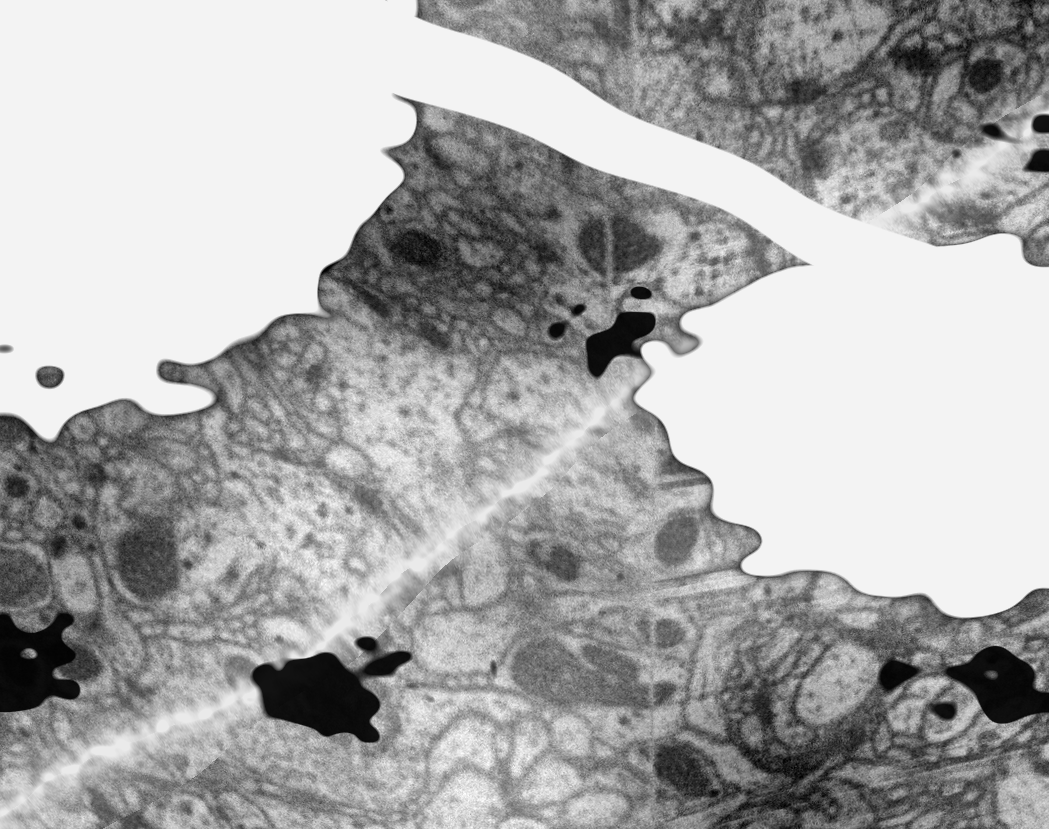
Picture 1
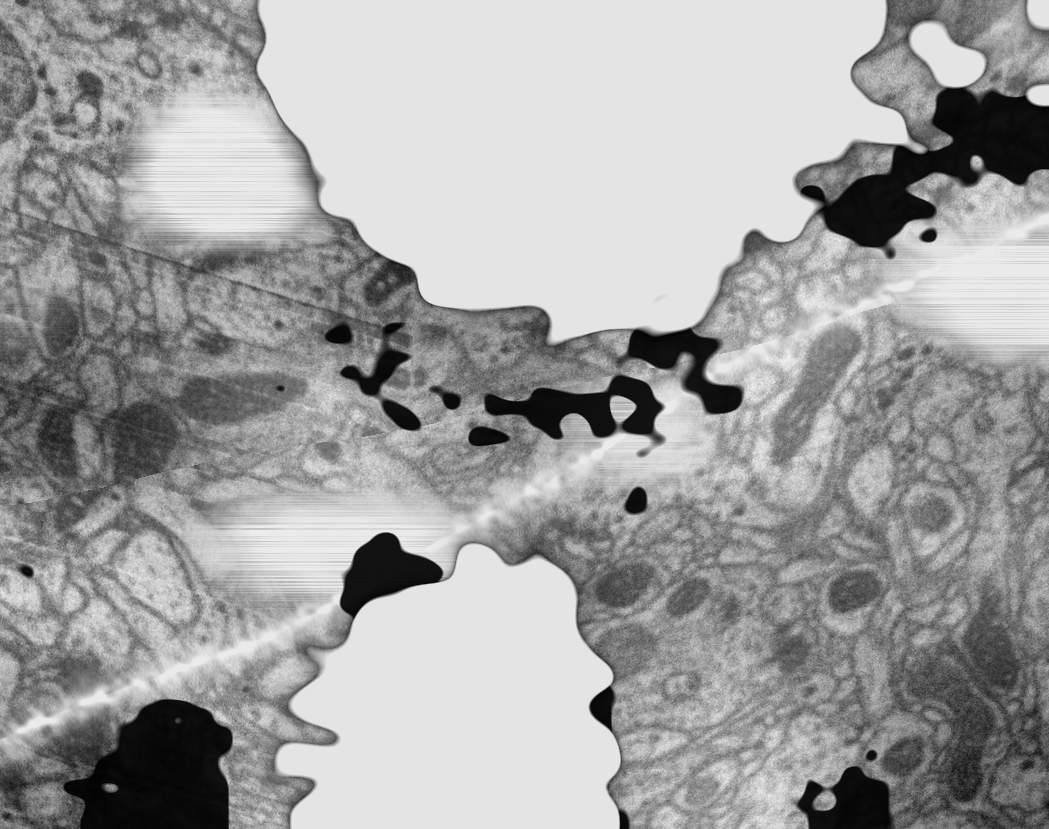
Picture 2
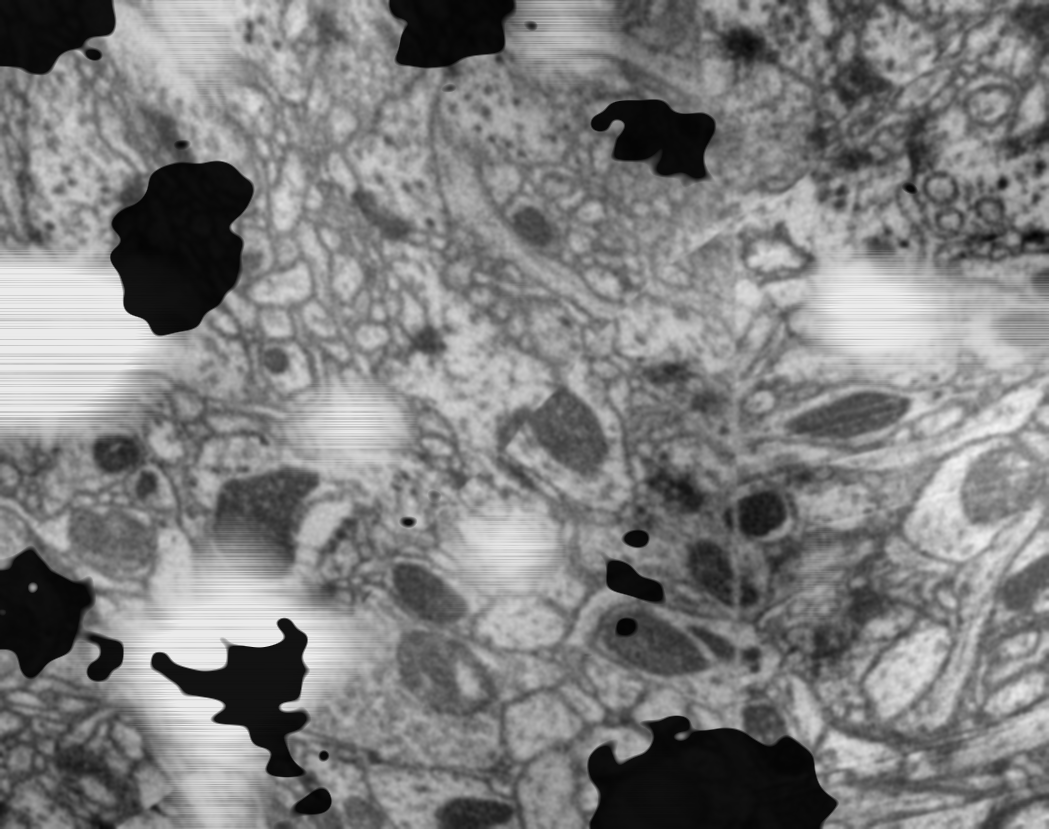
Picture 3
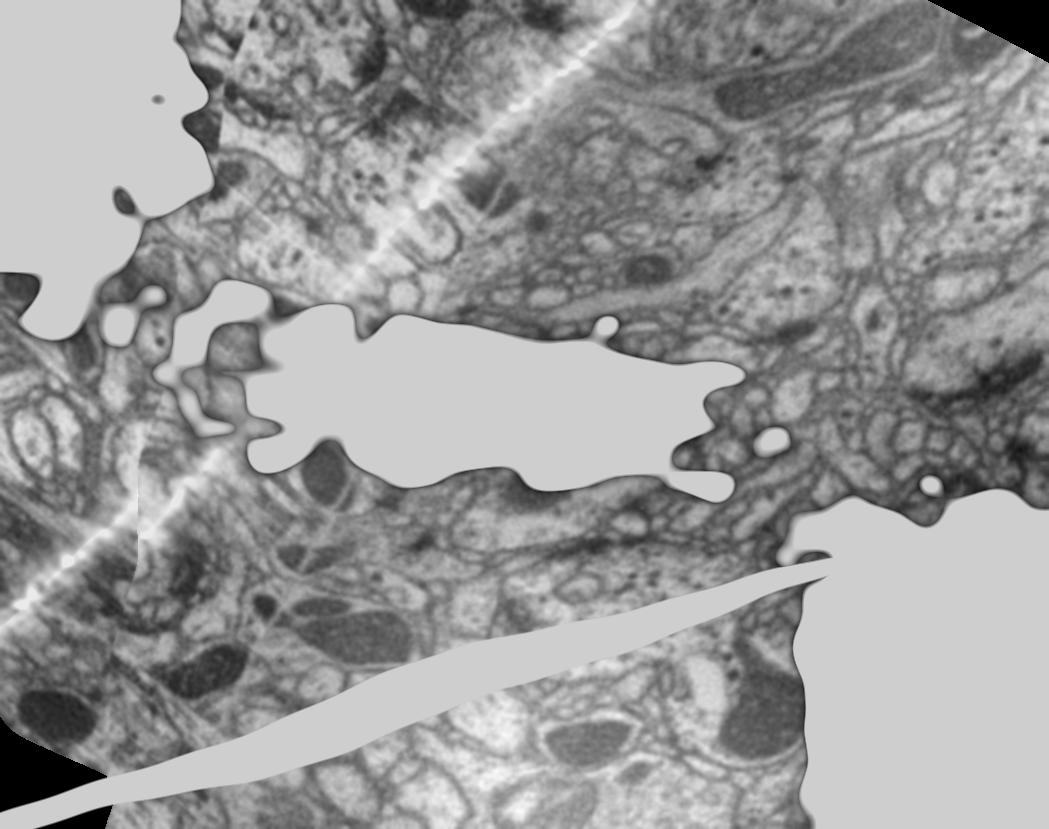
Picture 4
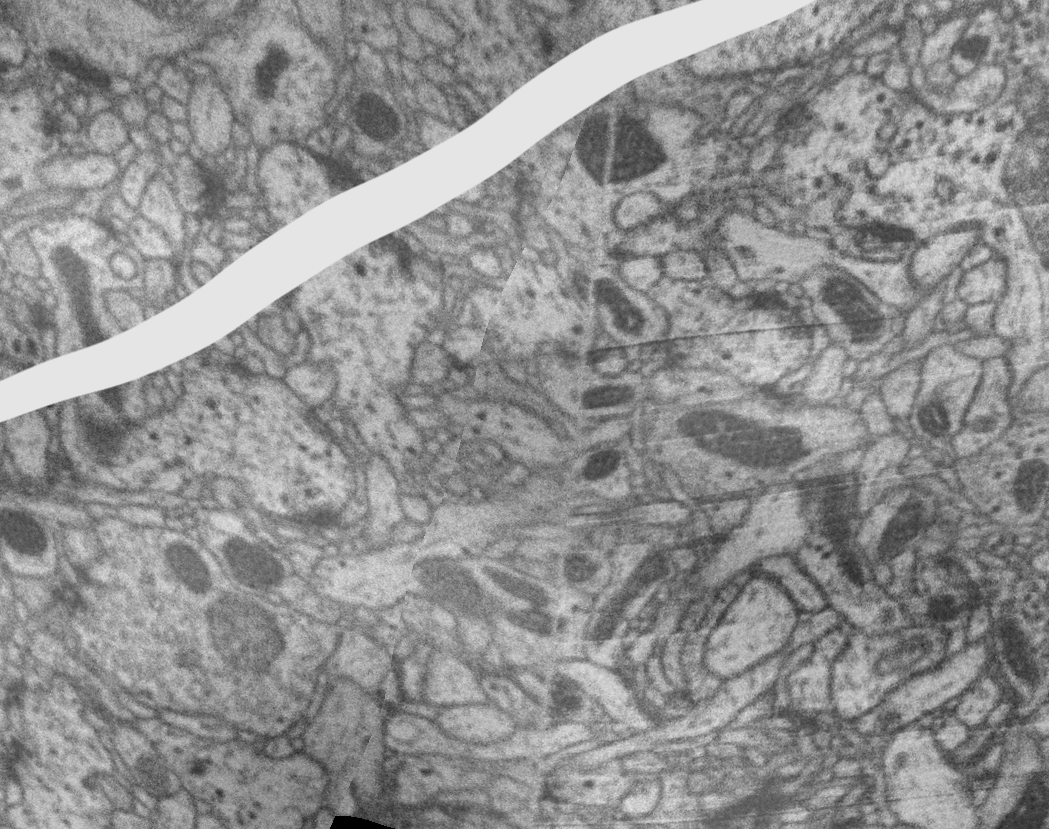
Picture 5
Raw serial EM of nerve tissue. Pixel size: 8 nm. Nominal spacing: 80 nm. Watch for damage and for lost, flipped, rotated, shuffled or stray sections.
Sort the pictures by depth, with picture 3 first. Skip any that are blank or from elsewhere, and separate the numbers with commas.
3, 4, 1, 5, 2

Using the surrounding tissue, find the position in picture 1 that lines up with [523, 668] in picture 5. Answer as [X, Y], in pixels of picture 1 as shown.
[626, 746]

